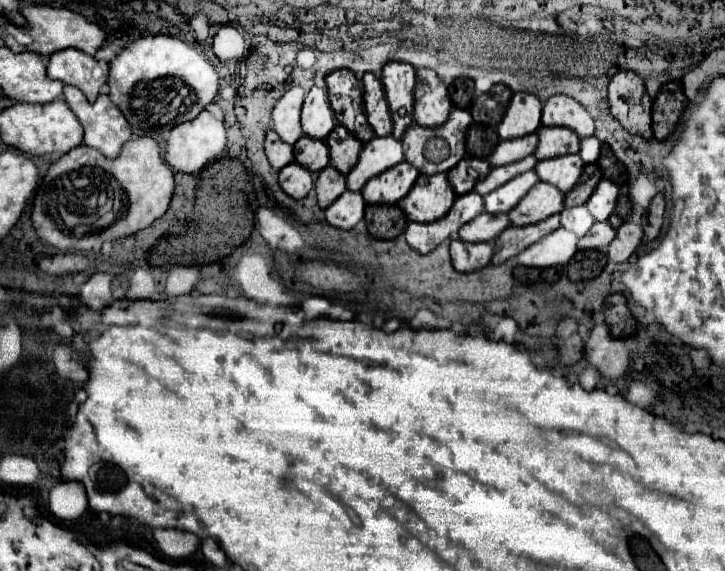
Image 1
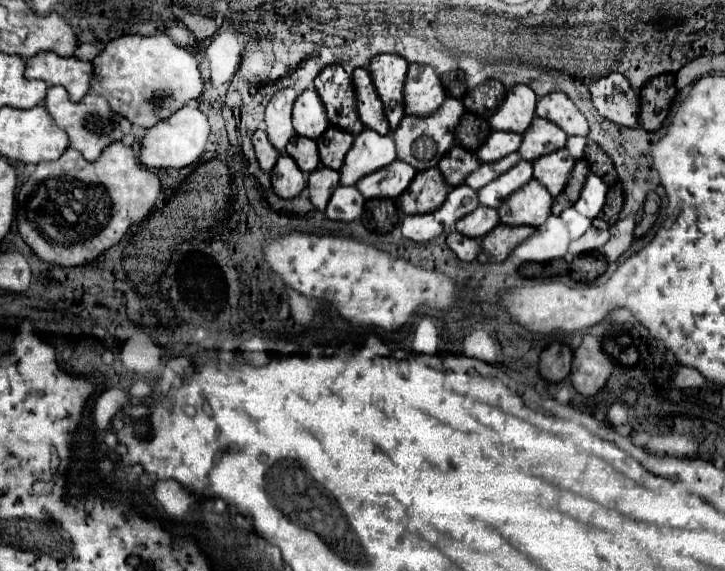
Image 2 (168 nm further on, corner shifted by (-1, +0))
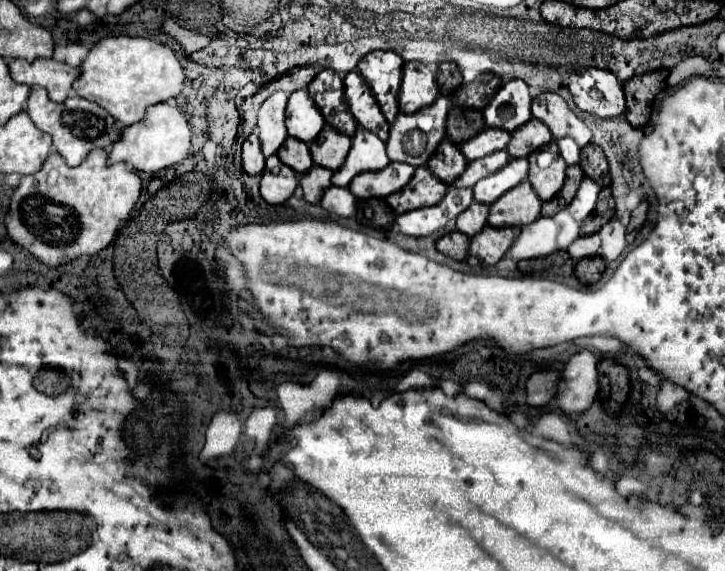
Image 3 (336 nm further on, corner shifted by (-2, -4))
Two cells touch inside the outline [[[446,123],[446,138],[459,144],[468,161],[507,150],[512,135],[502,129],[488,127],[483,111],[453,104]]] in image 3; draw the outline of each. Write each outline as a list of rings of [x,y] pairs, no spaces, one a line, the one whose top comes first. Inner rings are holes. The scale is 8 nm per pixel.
[[[453,104],[447,116],[446,138],[455,144],[470,141],[481,131],[485,131],[487,126],[483,111],[469,109],[457,104]]]
[[[486,126],[485,131],[481,131],[470,141],[459,144],[459,147],[468,161],[475,161],[496,151],[507,150],[511,137],[510,132]]]

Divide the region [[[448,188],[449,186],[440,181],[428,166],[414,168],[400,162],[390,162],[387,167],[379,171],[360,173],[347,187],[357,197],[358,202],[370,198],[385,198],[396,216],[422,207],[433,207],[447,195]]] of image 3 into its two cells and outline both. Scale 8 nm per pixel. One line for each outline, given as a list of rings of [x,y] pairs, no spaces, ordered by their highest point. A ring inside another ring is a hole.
[[[390,162],[387,167],[379,171],[364,172],[356,175],[347,189],[357,197],[358,202],[363,202],[370,198],[386,198],[388,195],[392,195],[401,191],[403,187],[406,187],[412,176],[414,176],[414,172],[415,168],[410,165],[400,162]]]
[[[415,168],[414,176],[401,191],[385,198],[396,216],[422,207],[433,207],[447,195],[449,186],[440,181],[431,168]]]

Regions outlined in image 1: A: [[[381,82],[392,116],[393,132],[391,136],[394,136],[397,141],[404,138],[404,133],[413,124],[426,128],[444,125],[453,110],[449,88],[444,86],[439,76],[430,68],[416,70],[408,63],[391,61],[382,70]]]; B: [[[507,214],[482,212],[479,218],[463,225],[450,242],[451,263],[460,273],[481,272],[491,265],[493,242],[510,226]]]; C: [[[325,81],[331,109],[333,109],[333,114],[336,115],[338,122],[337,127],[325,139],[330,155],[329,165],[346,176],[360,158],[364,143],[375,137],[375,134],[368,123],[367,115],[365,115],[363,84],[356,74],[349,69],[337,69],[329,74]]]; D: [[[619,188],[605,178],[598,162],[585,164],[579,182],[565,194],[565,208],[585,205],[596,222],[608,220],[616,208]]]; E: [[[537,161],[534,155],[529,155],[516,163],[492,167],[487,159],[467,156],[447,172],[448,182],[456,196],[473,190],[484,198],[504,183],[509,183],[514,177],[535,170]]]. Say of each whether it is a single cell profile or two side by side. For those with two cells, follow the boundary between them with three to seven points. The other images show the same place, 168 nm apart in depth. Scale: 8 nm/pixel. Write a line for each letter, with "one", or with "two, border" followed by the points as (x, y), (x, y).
A: two, border (416, 70), (412, 109), (412, 117), (415, 123)
B: two, border (457, 238), (466, 242), (489, 241), (491, 243)
C: two, border (338, 123), (345, 126), (364, 142)
D: two, border (604, 177), (593, 189), (585, 203)
E: two, border (493, 167), (473, 187), (473, 190)

